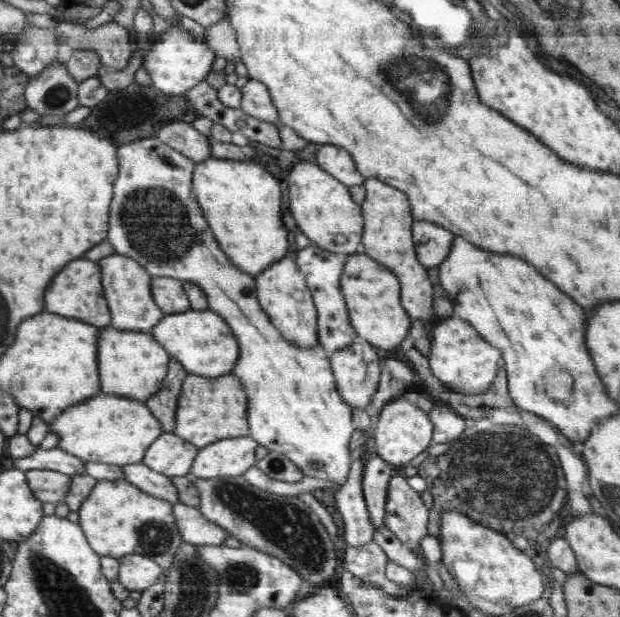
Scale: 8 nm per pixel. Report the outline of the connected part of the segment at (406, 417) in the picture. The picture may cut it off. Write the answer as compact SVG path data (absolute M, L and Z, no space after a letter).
M402 395L390 400L384 406L377 423L373 426L372 435L376 454L394 466L404 466L404 463L410 463L414 457L418 457L430 445L430 441L434 441L434 439L430 439L430 437L434 437L434 425L431 418L422 409L418 409L416 405L406 401Z

